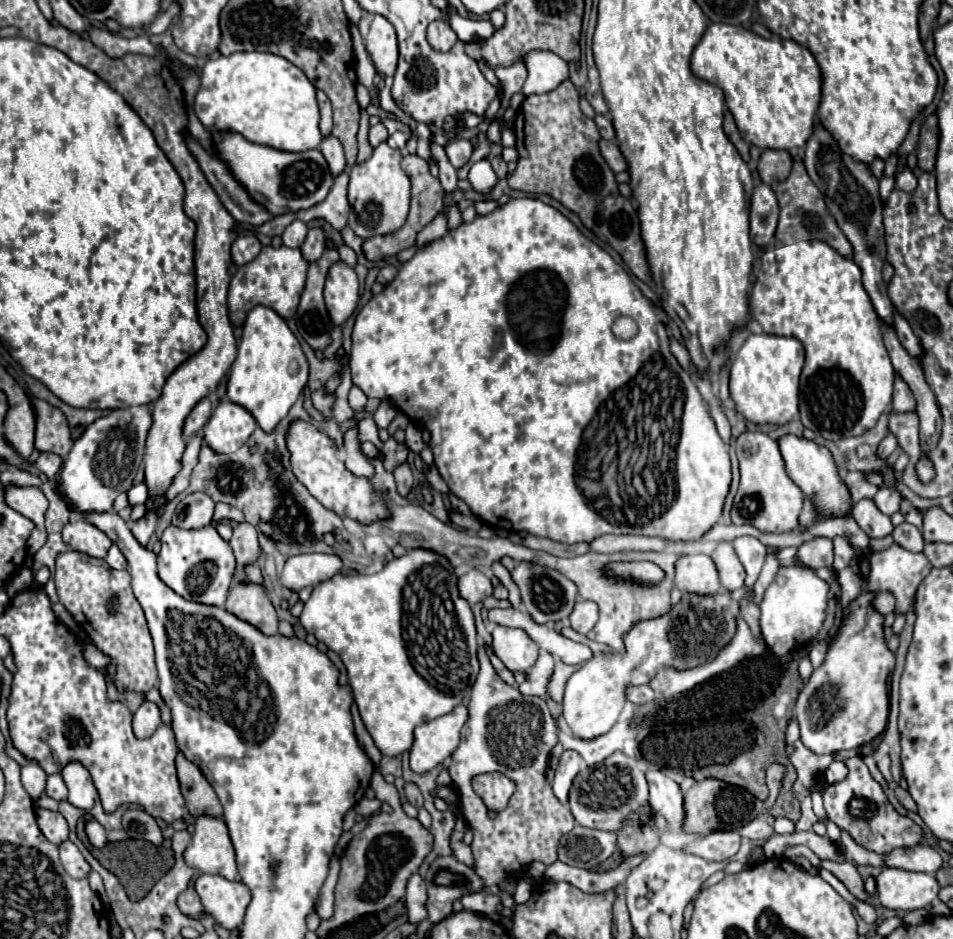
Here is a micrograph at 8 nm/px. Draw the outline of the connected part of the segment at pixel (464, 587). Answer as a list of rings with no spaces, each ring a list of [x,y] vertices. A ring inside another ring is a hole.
[[[469,570],[467,574],[459,576],[459,596],[465,598],[469,604],[477,604],[477,602],[483,602],[483,598],[491,596],[493,594],[493,584],[491,580],[481,574],[479,570]]]

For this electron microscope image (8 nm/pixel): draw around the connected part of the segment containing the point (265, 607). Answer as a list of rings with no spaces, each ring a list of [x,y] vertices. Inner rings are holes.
[[[251,582],[235,584],[227,596],[225,608],[263,634],[277,634],[277,612],[261,586],[255,586]]]

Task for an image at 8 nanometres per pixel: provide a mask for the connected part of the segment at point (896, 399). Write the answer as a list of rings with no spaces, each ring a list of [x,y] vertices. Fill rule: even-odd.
[[[895,376],[895,390],[893,390],[893,402],[891,402],[893,412],[915,412],[915,398],[909,390],[909,386]]]

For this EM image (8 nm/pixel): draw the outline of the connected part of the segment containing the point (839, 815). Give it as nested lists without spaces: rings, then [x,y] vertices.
[[[859,756],[849,758],[847,762],[849,776],[843,782],[827,784],[823,788],[823,804],[827,810],[827,816],[841,828],[847,830],[857,844],[861,844],[867,850],[873,850],[881,856],[889,854],[893,848],[901,846],[915,846],[921,842],[921,828],[901,814],[895,812],[895,808],[887,802],[885,792],[881,786],[871,778],[867,766]]]

